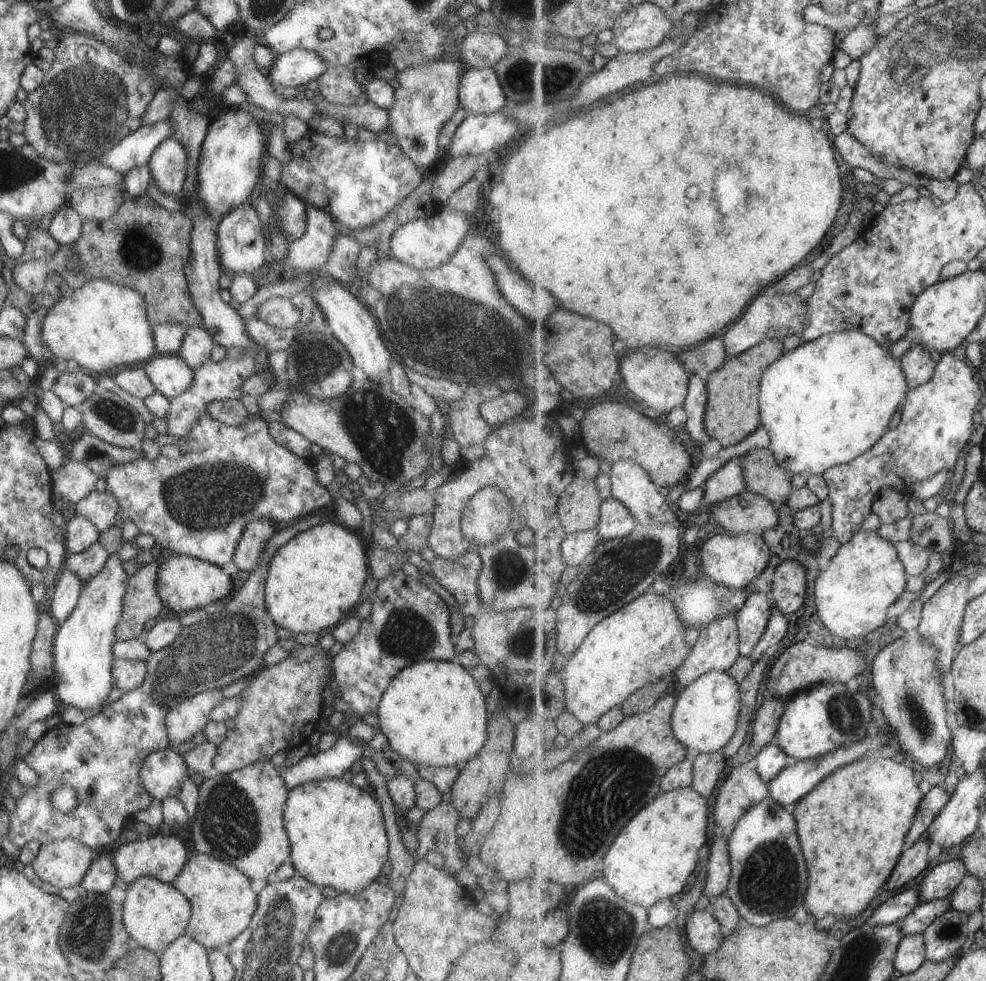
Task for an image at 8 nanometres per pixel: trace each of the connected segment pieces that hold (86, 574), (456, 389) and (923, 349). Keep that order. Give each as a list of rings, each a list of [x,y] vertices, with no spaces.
[[[99,541],[75,554],[67,554],[64,558],[63,569],[76,574],[82,584],[105,564],[108,554]]]
[[[404,367],[404,375],[409,383],[417,384],[427,396],[431,396],[437,401],[450,403],[459,400],[464,393],[463,384],[451,384],[445,379],[432,379],[407,367]]]
[[[923,343],[913,345],[901,360],[910,390],[929,382],[938,366],[938,362],[933,360],[933,356],[929,354],[929,350]]]

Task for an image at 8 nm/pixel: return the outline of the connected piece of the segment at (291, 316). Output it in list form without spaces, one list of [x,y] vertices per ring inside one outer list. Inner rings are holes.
[[[271,297],[257,308],[254,316],[277,328],[288,329],[300,323],[300,310],[289,301],[289,298]]]

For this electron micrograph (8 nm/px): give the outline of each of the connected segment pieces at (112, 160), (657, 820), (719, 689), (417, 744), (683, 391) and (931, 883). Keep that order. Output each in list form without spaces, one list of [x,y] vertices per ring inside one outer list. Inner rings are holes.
[[[170,118],[157,119],[154,123],[142,124],[135,132],[119,139],[119,142],[91,162],[99,163],[124,175],[131,169],[146,165],[153,149],[162,140],[171,136],[173,125]]]
[[[692,786],[661,792],[630,822],[605,857],[605,878],[619,896],[645,908],[681,894],[697,870],[701,848],[707,844],[707,797]]]
[[[711,671],[680,692],[672,715],[672,728],[675,736],[686,744],[691,760],[701,753],[720,751],[733,740],[742,712],[740,688],[741,684],[731,674],[725,671]]]
[[[418,660],[402,668],[385,687],[379,697],[375,714],[379,735],[388,742],[388,748],[411,764],[424,767],[450,767],[464,764],[485,742],[485,699],[478,689],[477,681],[470,672],[449,661]]]
[[[643,347],[623,357],[622,371],[627,388],[635,394],[634,398],[653,408],[658,419],[663,419],[675,406],[683,407],[686,403],[691,374],[673,352],[662,347]]]
[[[960,857],[938,864],[919,883],[922,902],[949,899],[967,873],[968,868]]]

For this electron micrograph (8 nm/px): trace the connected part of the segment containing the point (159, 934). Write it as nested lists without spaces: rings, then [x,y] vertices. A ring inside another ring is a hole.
[[[141,877],[126,886],[122,923],[133,946],[161,954],[170,942],[184,933],[189,917],[189,901],[173,885],[153,877]]]

